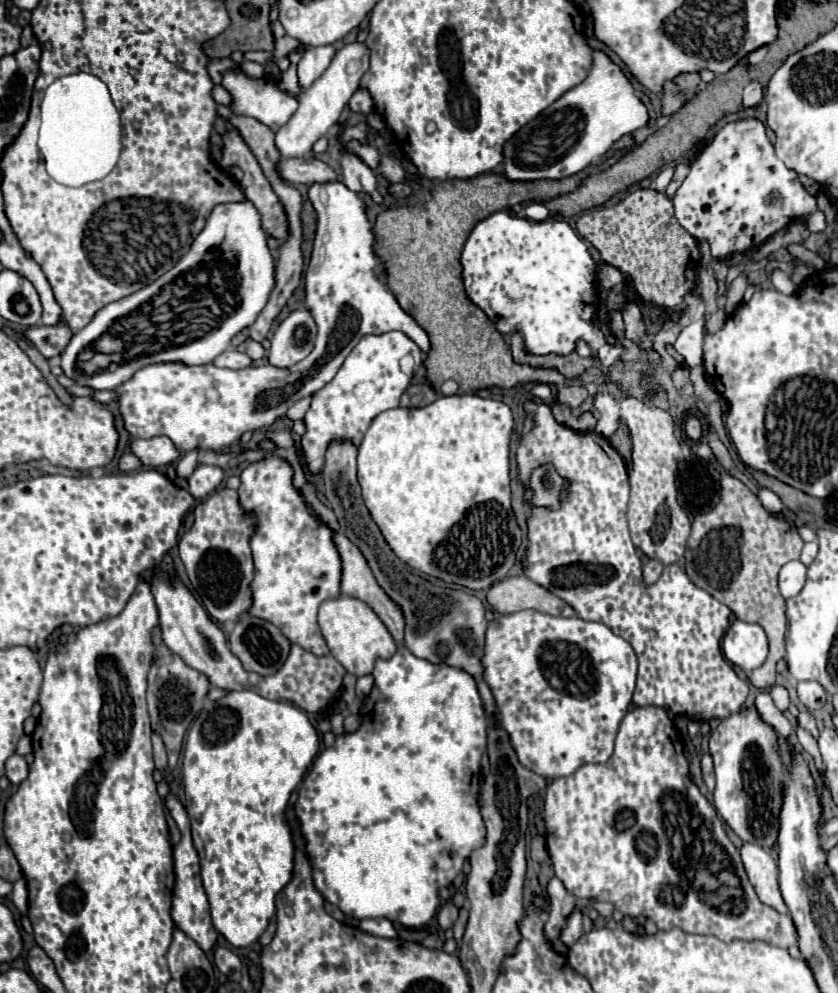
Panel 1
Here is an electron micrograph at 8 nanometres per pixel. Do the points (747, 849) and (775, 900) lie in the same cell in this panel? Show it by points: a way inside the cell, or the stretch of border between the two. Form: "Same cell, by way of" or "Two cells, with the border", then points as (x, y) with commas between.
Same cell, by way of (761, 875)

